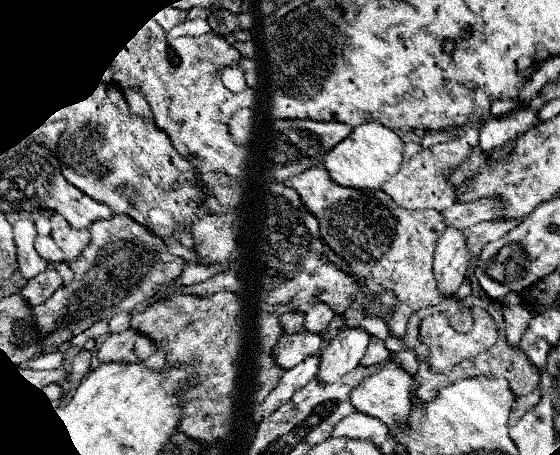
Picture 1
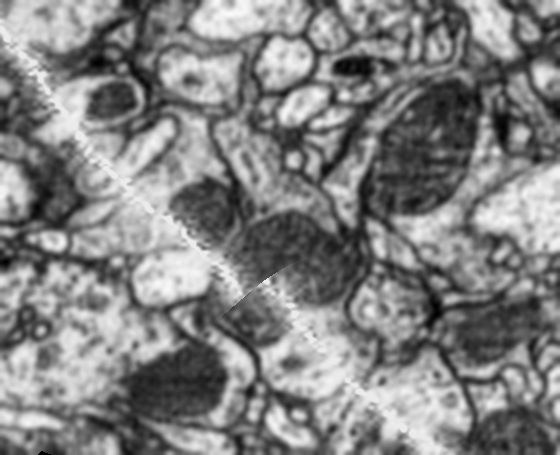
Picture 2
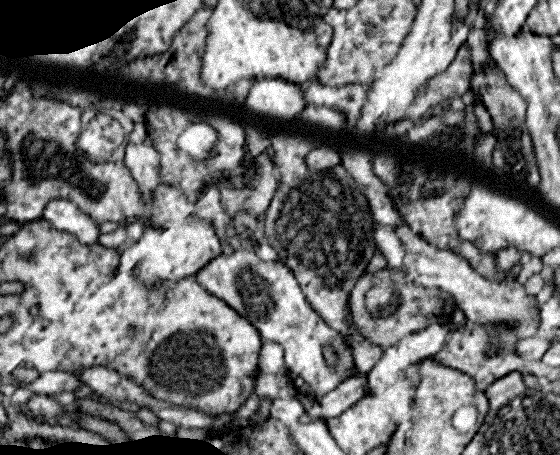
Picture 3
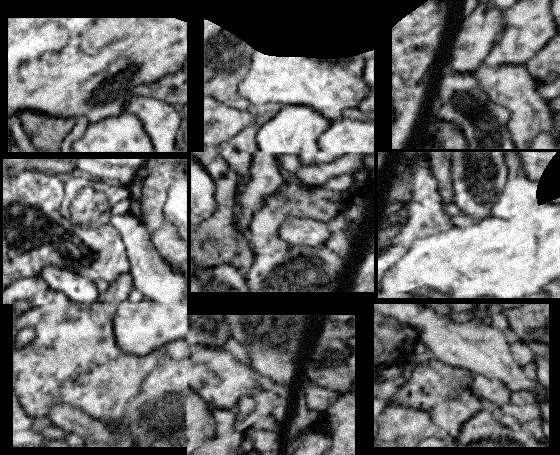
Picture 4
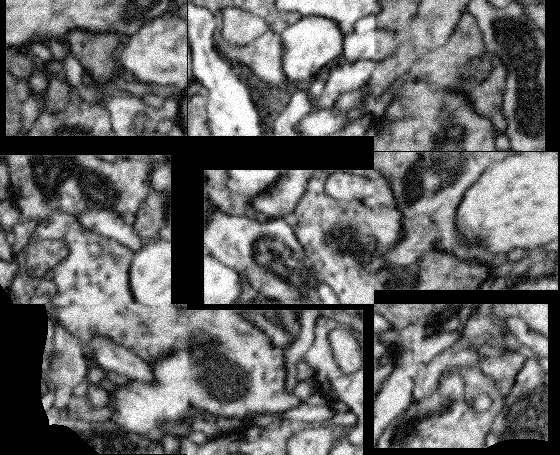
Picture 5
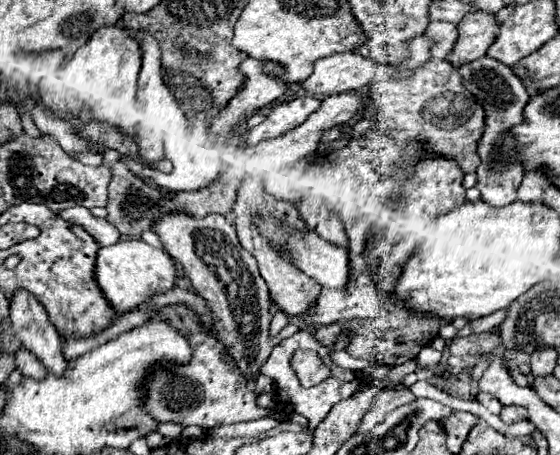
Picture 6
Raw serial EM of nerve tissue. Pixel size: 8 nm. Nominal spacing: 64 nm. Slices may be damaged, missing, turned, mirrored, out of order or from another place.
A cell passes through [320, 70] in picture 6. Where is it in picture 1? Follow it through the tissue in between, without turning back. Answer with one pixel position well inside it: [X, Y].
[340, 357]

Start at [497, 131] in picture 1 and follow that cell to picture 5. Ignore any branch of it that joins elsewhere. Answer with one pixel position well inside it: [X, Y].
[110, 224]

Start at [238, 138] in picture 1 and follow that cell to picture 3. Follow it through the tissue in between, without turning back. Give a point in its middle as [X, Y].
[269, 296]

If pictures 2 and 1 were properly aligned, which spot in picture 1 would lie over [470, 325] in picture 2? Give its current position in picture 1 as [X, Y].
[147, 262]

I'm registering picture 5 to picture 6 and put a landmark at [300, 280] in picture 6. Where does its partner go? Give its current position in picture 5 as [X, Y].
[361, 267]

